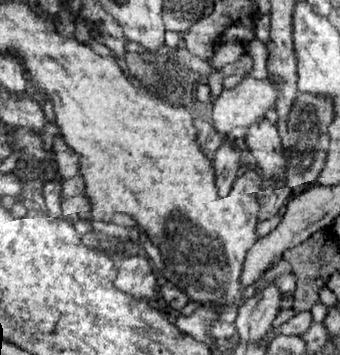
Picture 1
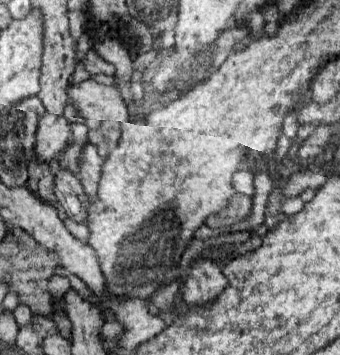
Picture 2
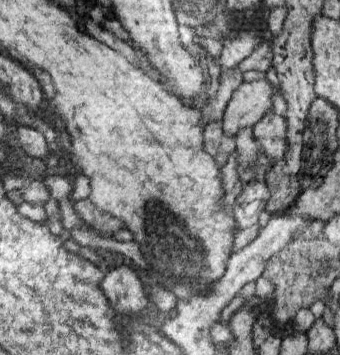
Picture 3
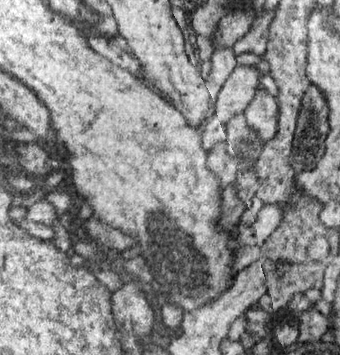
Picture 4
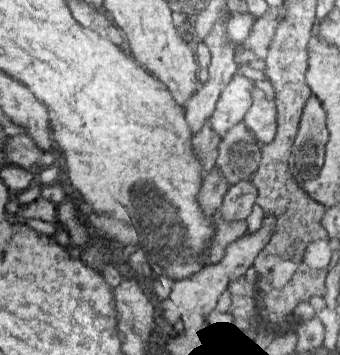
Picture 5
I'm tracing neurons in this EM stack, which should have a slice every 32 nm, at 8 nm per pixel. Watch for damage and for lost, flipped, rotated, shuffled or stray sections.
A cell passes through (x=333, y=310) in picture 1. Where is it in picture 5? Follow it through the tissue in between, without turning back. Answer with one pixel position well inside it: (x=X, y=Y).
(x=312, y=333)

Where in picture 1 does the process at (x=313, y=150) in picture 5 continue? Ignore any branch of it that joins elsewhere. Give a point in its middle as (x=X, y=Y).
(x=310, y=118)

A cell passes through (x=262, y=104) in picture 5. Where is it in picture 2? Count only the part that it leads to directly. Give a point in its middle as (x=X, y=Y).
(x=52, y=132)

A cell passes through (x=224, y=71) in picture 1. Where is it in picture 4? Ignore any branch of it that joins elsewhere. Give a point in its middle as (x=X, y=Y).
(x=255, y=42)

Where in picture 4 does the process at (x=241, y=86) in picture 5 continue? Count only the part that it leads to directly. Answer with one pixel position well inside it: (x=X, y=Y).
(x=240, y=90)

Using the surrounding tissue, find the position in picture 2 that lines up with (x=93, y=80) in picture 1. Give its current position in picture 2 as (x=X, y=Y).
(x=245, y=80)

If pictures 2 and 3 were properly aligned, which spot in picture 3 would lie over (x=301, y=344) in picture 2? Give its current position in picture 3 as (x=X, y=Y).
(x=25, y=347)

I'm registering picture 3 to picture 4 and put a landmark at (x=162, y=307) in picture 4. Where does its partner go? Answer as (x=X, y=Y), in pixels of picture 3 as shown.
(x=155, y=291)

